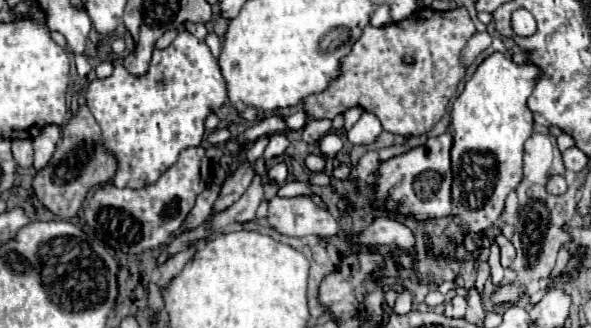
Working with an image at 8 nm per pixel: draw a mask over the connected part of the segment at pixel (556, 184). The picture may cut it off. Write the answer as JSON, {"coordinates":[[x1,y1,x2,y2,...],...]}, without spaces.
{"coordinates":[[550,176,550,180,546,182,546,190,550,194,564,194,566,192,566,180,564,180,564,176]]}

